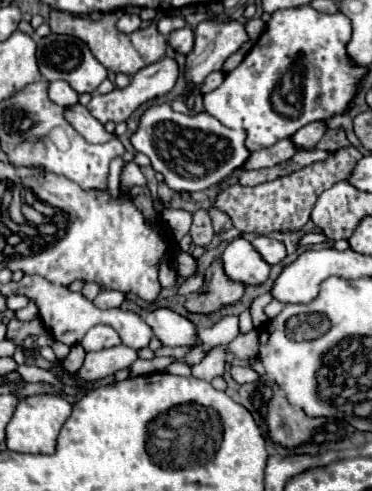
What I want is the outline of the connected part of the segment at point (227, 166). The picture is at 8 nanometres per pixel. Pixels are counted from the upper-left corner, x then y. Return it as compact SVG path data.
M159 104L143 114L131 144L137 152L149 156L153 170L161 172L173 190L197 192L219 184L245 166L251 154L245 146L245 138L245 130L231 130L207 112L179 114L169 104Z

